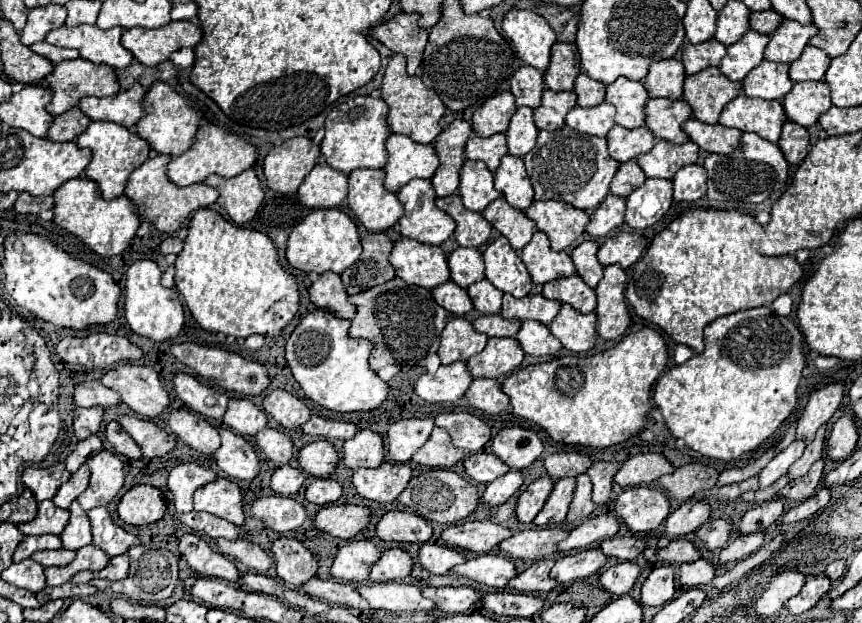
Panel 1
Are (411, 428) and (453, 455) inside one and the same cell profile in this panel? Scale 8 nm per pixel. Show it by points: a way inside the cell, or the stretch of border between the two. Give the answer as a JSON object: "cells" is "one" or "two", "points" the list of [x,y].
{"cells":"two","points":[[412,460],[413,455],[429,440],[436,426]]}

